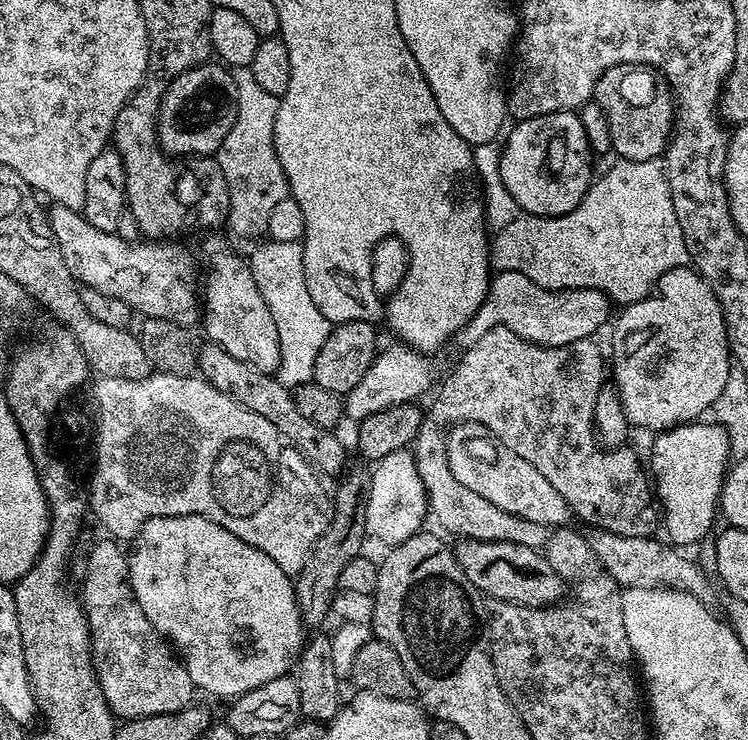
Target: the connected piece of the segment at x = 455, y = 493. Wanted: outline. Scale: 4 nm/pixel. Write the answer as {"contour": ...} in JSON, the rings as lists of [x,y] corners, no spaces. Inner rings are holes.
{"contour":[[[432,401],[427,405],[424,413],[424,420],[420,424],[420,428],[428,428],[428,432],[432,432],[432,436],[424,436],[423,430],[420,429],[416,439],[413,440],[412,453],[415,458],[416,469],[419,477],[422,478],[424,490],[428,496],[431,515],[436,516],[444,529],[460,538],[512,541],[515,544],[539,549],[548,537],[546,528],[534,528],[532,524],[510,520],[508,512],[498,510],[498,506],[487,501],[482,494],[467,489],[450,472],[441,428],[451,427],[455,423],[454,419],[444,416],[444,412],[436,412],[436,406]],[[440,416],[444,416],[444,420],[440,420]]]}

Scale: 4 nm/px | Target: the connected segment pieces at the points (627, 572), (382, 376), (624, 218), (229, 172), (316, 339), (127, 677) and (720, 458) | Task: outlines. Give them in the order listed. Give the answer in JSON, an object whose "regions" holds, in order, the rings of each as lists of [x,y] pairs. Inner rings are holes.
{"regions":[[[[592,528],[587,533],[588,545],[596,556],[596,564],[607,575],[613,576],[617,584],[624,588],[677,588],[680,592],[689,592],[691,596],[707,597],[708,580],[705,569],[695,559],[692,560],[683,551],[677,550],[663,539],[652,540],[651,535],[623,536],[607,532],[605,528]]],[[[395,342],[388,349],[377,351],[376,358],[362,374],[362,380],[343,397],[343,411],[359,422],[378,410],[389,408],[392,404],[407,404],[419,401],[419,396],[432,384],[432,368],[427,364],[425,353],[409,348],[403,342]]],[[[659,159],[647,160],[646,162],[634,162],[633,160],[615,161],[616,165],[605,174],[604,177],[597,179],[588,187],[588,192],[578,202],[578,206],[572,211],[562,214],[561,216],[530,216],[522,214],[514,222],[503,225],[500,232],[490,244],[490,260],[497,269],[506,272],[517,272],[526,274],[530,282],[542,286],[551,292],[562,292],[566,288],[593,288],[599,292],[605,292],[609,300],[620,306],[636,304],[644,299],[655,289],[656,283],[671,270],[671,268],[683,268],[689,263],[686,242],[682,234],[682,226],[678,226],[678,214],[674,214],[674,202],[672,201],[672,191],[668,185],[668,175],[664,173],[664,165]]],[[[249,66],[234,67],[231,70],[232,81],[236,88],[236,114],[234,126],[230,128],[229,134],[223,139],[222,146],[219,147],[214,158],[219,163],[223,177],[226,179],[227,192],[230,194],[228,203],[227,227],[242,238],[259,239],[260,234],[267,233],[268,217],[275,205],[280,200],[289,197],[288,180],[282,170],[281,163],[278,162],[277,152],[273,146],[274,122],[277,118],[279,108],[279,97],[265,91],[254,79]]],[[[269,238],[263,242],[257,243],[257,248],[250,255],[250,267],[254,282],[278,330],[280,361],[274,375],[280,383],[292,390],[298,384],[311,381],[314,358],[318,358],[318,350],[322,350],[326,338],[332,333],[333,325],[324,317],[322,310],[314,306],[310,290],[306,290],[303,243],[280,242]]],[[[103,539],[93,546],[92,553],[88,556],[82,603],[84,614],[88,618],[88,638],[92,643],[92,667],[96,669],[96,680],[100,683],[108,708],[113,717],[124,722],[139,720],[141,716],[178,713],[193,703],[194,685],[190,674],[184,669],[183,659],[174,651],[173,645],[156,632],[150,618],[142,614],[142,606],[138,606],[128,577],[128,556],[120,549],[123,547],[115,539]]],[[[695,420],[691,421],[687,424],[679,424],[670,429],[663,429],[657,436],[659,436],[652,448],[652,468],[650,464],[650,470],[652,473],[652,478],[654,481],[654,496],[658,498],[658,503],[650,502],[645,508],[645,515],[648,516],[649,519],[655,520],[655,518],[664,518],[664,528],[666,530],[665,537],[677,547],[686,548],[686,545],[692,544],[695,542],[699,543],[706,535],[704,535],[708,528],[712,524],[712,520],[714,518],[714,514],[716,515],[716,509],[719,503],[720,497],[720,488],[723,484],[723,479],[726,475],[726,471],[729,465],[729,453],[730,453],[730,444],[729,438],[727,436],[727,432],[722,426],[721,423],[711,422],[712,424],[706,423],[706,420]]]]}

